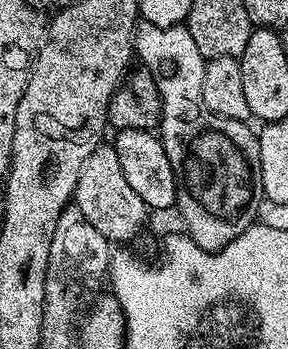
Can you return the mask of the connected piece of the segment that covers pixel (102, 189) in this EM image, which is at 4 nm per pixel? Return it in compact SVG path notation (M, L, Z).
M110 142L99 144L96 150L92 150L92 154L88 154L84 166L80 166L80 178L76 182L73 203L80 214L84 214L88 222L96 226L100 234L116 244L134 237L148 215L145 202L133 191L121 173L116 150Z

